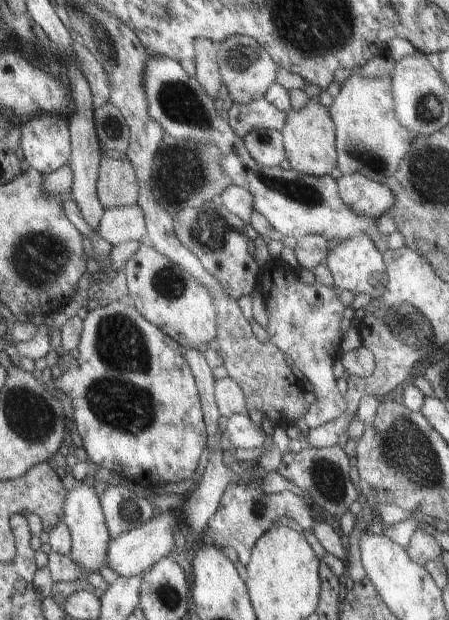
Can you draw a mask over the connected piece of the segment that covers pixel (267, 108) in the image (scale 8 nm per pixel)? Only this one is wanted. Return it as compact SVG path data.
M265 98L252 101L251 104L233 103L229 110L228 121L231 127L240 134L241 139L257 128L282 131L288 124L289 112L277 109Z

